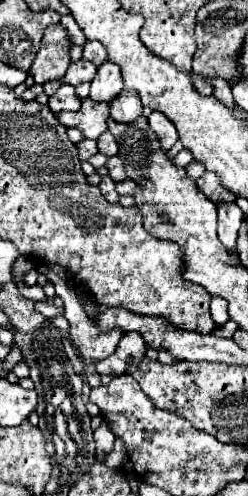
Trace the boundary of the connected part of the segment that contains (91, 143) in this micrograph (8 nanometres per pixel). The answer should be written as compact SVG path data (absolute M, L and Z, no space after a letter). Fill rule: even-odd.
M83 138L77 144L77 152L79 152L79 158L81 160L89 160L93 154L97 154L97 142L95 140L89 140L89 138Z

